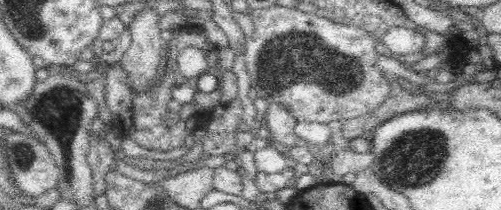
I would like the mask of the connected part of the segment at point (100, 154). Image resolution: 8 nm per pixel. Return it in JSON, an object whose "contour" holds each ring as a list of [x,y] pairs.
{"contour":[[[95,135],[89,138],[87,161],[92,167],[92,173],[94,173],[94,194],[105,194],[106,172],[108,172],[108,169],[112,169],[111,166],[114,159],[114,151],[112,151],[110,145],[105,140],[98,140]]]}

